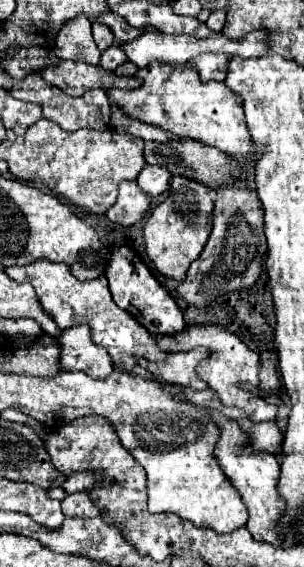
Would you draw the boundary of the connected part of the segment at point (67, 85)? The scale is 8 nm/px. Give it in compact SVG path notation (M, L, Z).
M65 60L59 66L51 66L51 70L43 70L41 78L47 80L49 84L61 88L67 96L73 96L73 98L83 96L91 88L133 90L143 84L143 80L139 80L139 78L123 76L121 86L119 86L119 78L113 72L103 70L99 66L85 64L85 62L71 62L71 60Z

